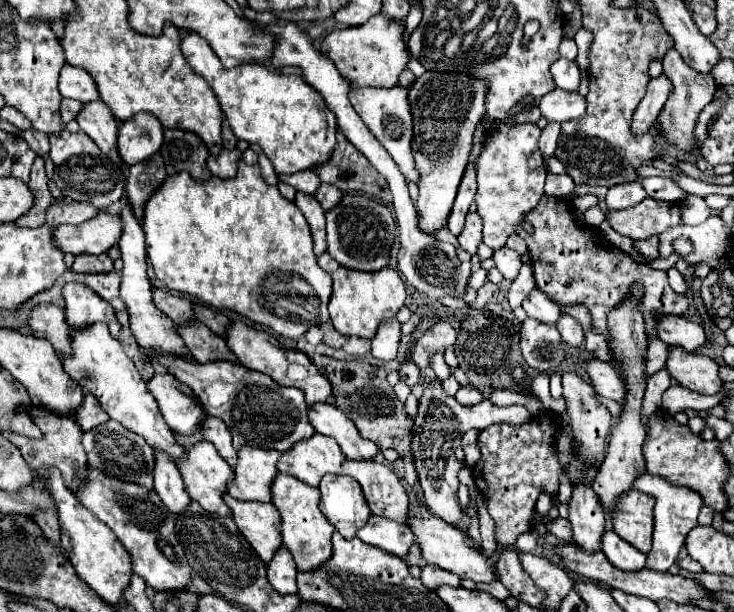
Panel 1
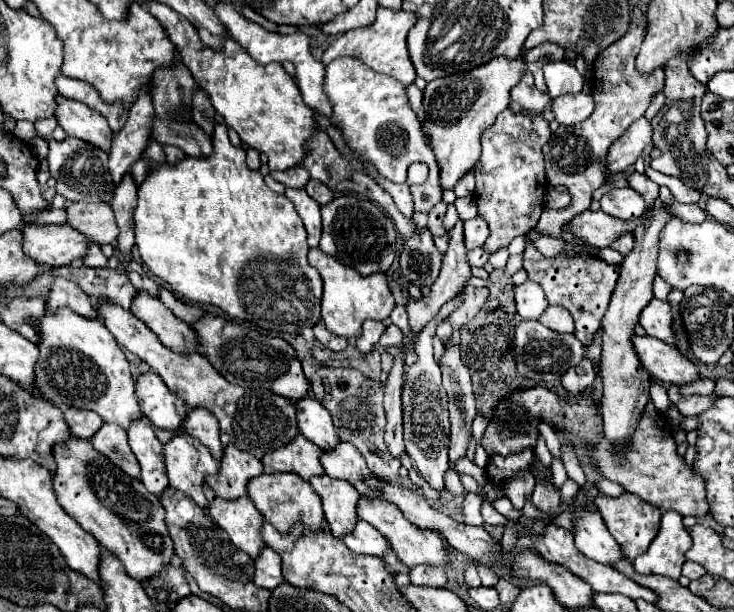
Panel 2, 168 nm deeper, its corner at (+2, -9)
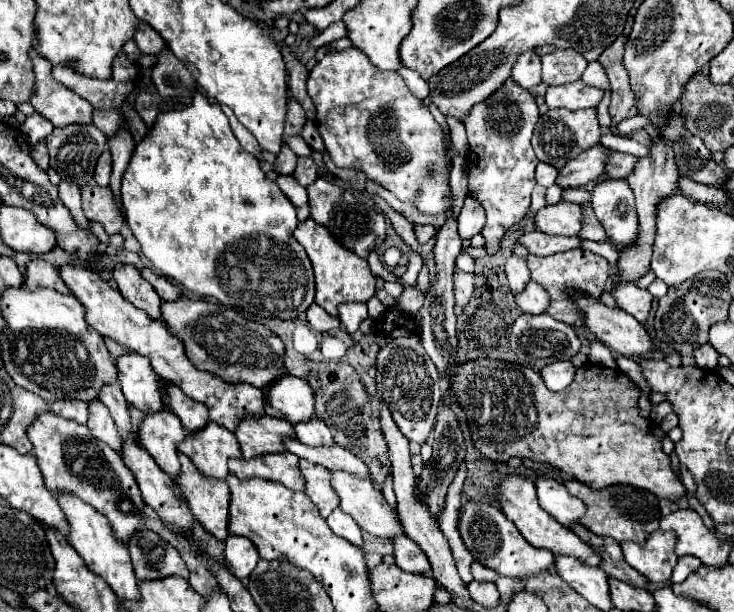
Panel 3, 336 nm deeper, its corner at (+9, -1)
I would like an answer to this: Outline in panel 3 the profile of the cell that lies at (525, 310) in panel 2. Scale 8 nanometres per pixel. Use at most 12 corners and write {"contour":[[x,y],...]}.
{"contour":[[506,260],[506,278],[514,296],[530,282],[526,260]]}

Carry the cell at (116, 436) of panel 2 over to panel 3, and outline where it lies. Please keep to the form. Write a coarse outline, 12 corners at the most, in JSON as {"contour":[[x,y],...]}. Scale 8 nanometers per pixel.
{"contour":[[100,400],[90,404],[90,434],[122,452],[122,436]]}

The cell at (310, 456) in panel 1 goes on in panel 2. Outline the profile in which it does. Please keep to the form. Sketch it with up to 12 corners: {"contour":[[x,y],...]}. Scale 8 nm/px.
{"contour":[[305,436],[261,458],[263,472],[321,476],[321,448]]}

